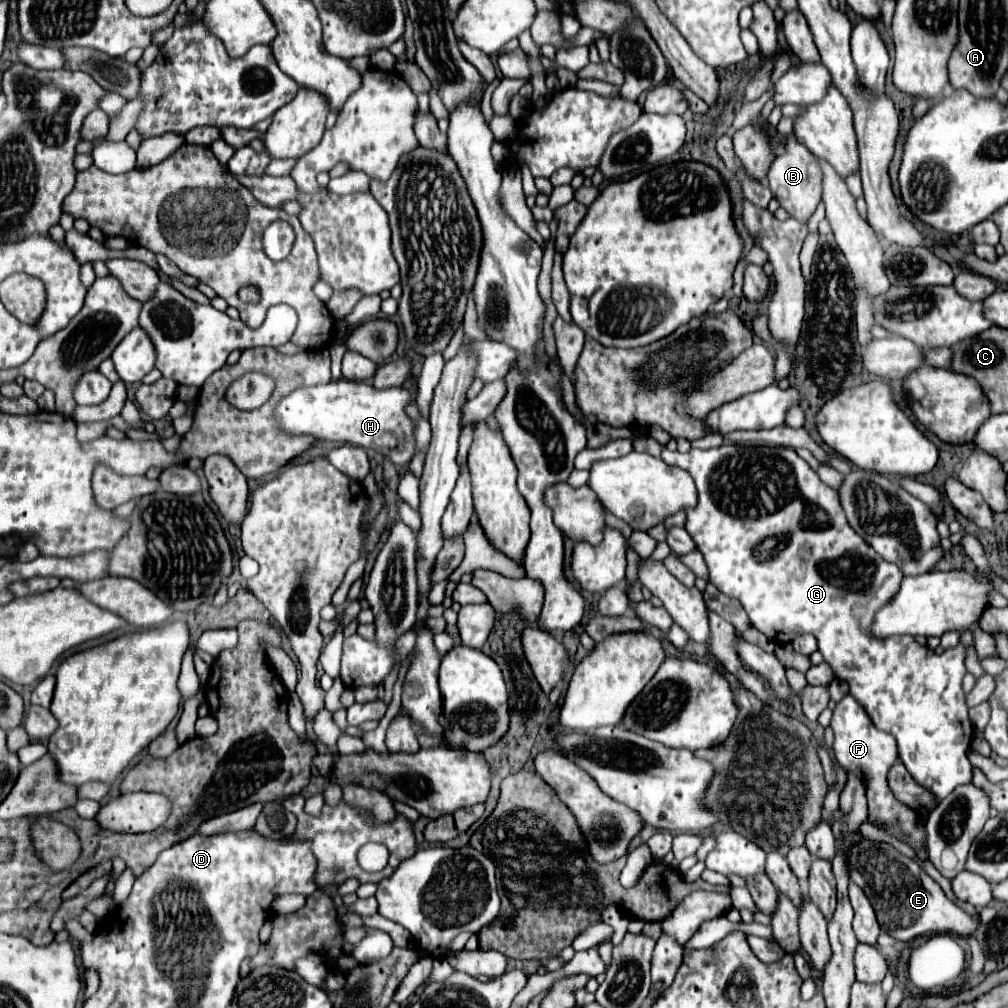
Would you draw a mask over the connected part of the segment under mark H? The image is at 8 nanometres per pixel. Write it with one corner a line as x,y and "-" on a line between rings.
338,379
326,385
302,387
284,397
276,407
276,419
280,427
290,435
314,435
322,441
342,441
356,447
372,449
394,465
408,463
414,449
414,421
406,417
406,401
410,401
410,389
404,385
394,389
374,389
362,381

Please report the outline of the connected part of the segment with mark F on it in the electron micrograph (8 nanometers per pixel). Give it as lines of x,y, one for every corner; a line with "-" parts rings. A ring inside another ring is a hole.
846,695
834,709
830,727
834,729
834,759
840,763
842,769
846,769
848,773
862,773
864,775
864,783
866,783
866,797
868,797
868,819
876,825
882,825
884,831
910,845
912,849
926,849
926,827
922,825
920,815
902,805
902,801
898,801
894,797
894,793
890,793
888,787
888,771
894,765
894,761
898,759
898,749
896,749
896,739
880,729
874,727
874,723
870,721
868,713
864,711
864,707
852,697

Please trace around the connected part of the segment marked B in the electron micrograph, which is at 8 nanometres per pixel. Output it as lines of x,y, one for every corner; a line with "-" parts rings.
794,135
786,137
784,153
780,153
774,159
774,165
770,165
768,173
770,191
780,201
780,205
798,221
806,221
822,197
822,169
818,169
816,157
798,141
794,141

